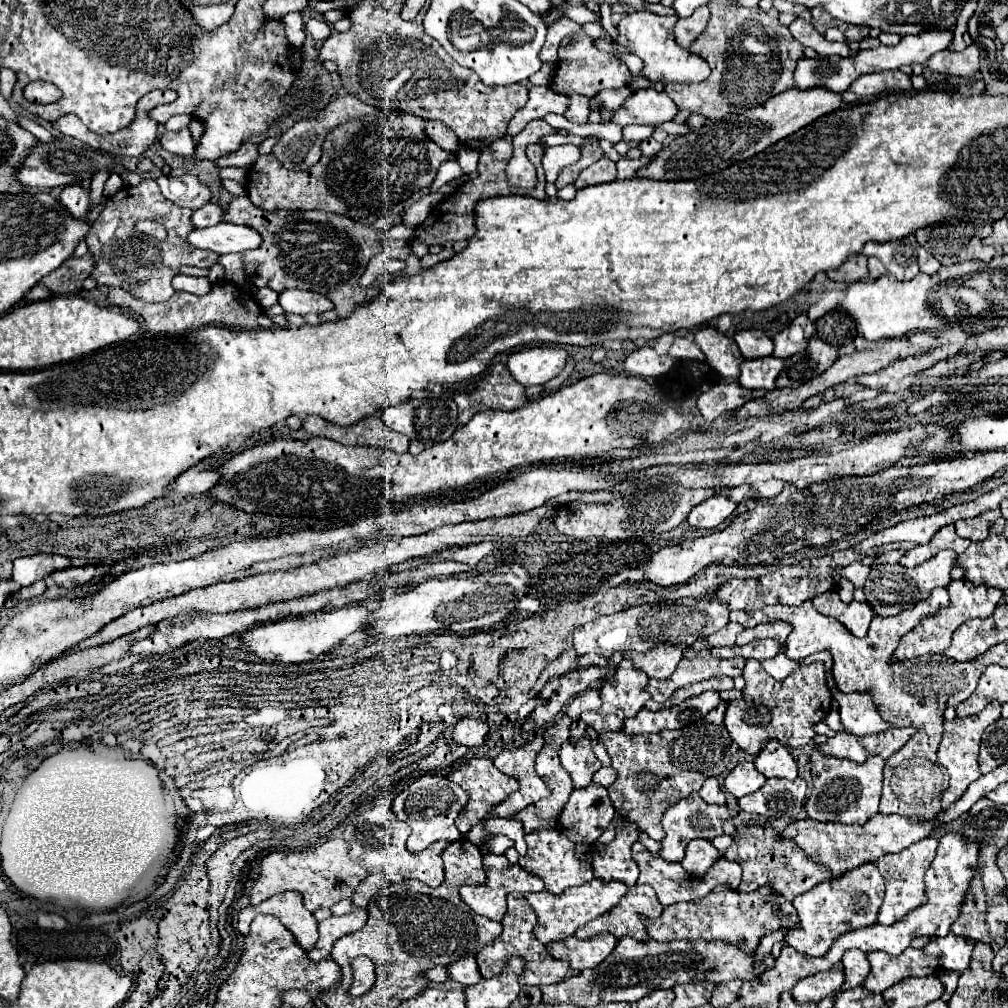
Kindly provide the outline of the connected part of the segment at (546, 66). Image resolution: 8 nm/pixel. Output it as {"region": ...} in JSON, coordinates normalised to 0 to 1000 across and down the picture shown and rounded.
{"region":[[[539,63],[537,68],[529,73],[526,77],[525,80],[528,82],[530,85],[544,85],[549,78],[550,74],[550,66],[545,63],[545,63]]]}

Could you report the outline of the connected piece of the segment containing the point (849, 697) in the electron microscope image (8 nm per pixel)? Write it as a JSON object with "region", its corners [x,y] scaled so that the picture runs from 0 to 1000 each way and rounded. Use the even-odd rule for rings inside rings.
{"region":[[[830,687],[828,694],[832,696],[836,722],[846,730],[862,730],[886,722],[884,716],[876,714],[874,704],[864,694],[862,687],[846,687],[846,688]]]}

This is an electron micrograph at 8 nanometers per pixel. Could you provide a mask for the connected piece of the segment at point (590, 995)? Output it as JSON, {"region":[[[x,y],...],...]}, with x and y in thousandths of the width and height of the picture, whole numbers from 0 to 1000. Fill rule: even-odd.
{"region":[[[616,931],[612,940],[594,956],[592,960],[582,960],[572,968],[559,972],[549,978],[535,980],[539,986],[541,996],[574,996],[574,998],[592,998],[602,994],[630,994],[648,982],[654,980],[668,980],[670,976],[680,976],[688,970],[691,972],[705,972],[709,976],[723,974],[723,972],[747,972],[757,966],[763,956],[769,952],[765,948],[759,950],[755,960],[747,960],[747,950],[735,944],[731,938],[717,937],[717,935],[682,935],[670,933],[652,937],[644,933],[642,937],[632,935],[628,931]],[[568,992],[582,992],[582,994],[568,994]]]}

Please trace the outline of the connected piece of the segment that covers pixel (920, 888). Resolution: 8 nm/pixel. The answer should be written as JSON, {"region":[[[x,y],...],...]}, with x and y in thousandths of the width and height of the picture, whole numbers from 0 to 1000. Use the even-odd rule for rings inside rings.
{"region":[[[916,831],[908,837],[904,837],[902,841],[898,841],[896,845],[878,847],[870,855],[870,861],[878,873],[878,891],[876,891],[876,897],[872,901],[872,913],[870,913],[872,917],[886,917],[918,895],[916,869],[924,857],[924,853],[928,851],[928,841],[930,841],[928,831]]]}

